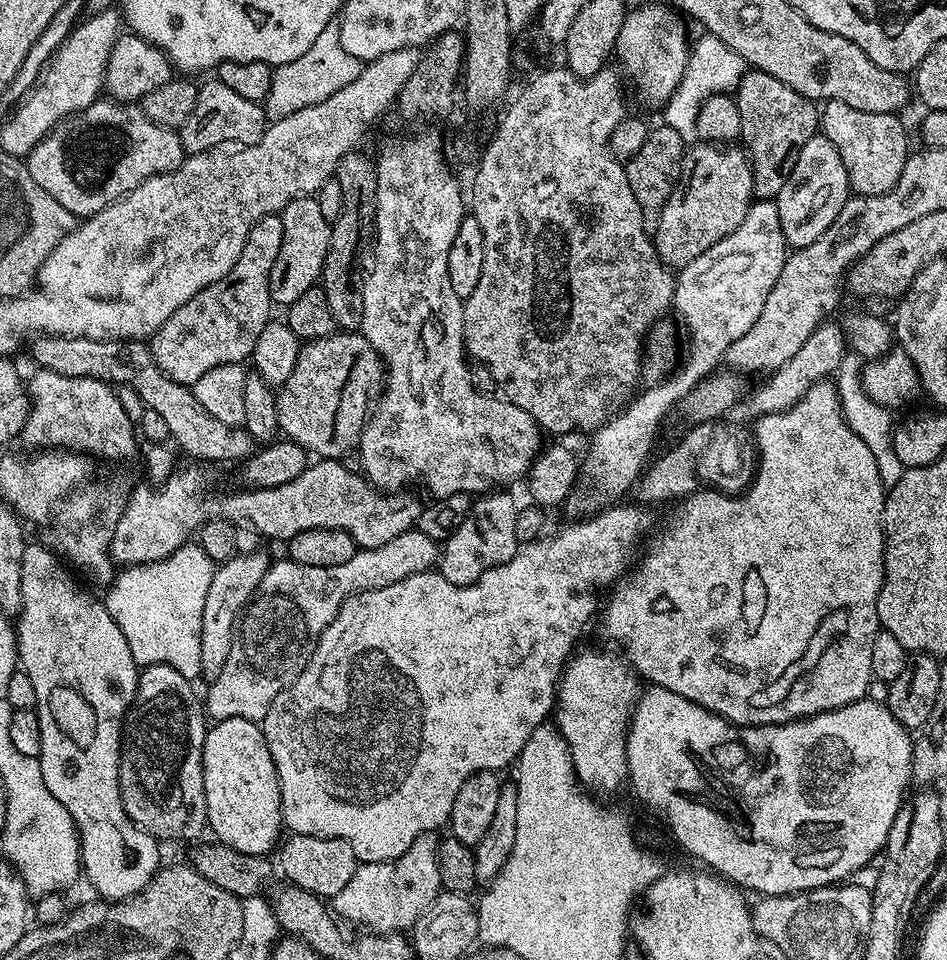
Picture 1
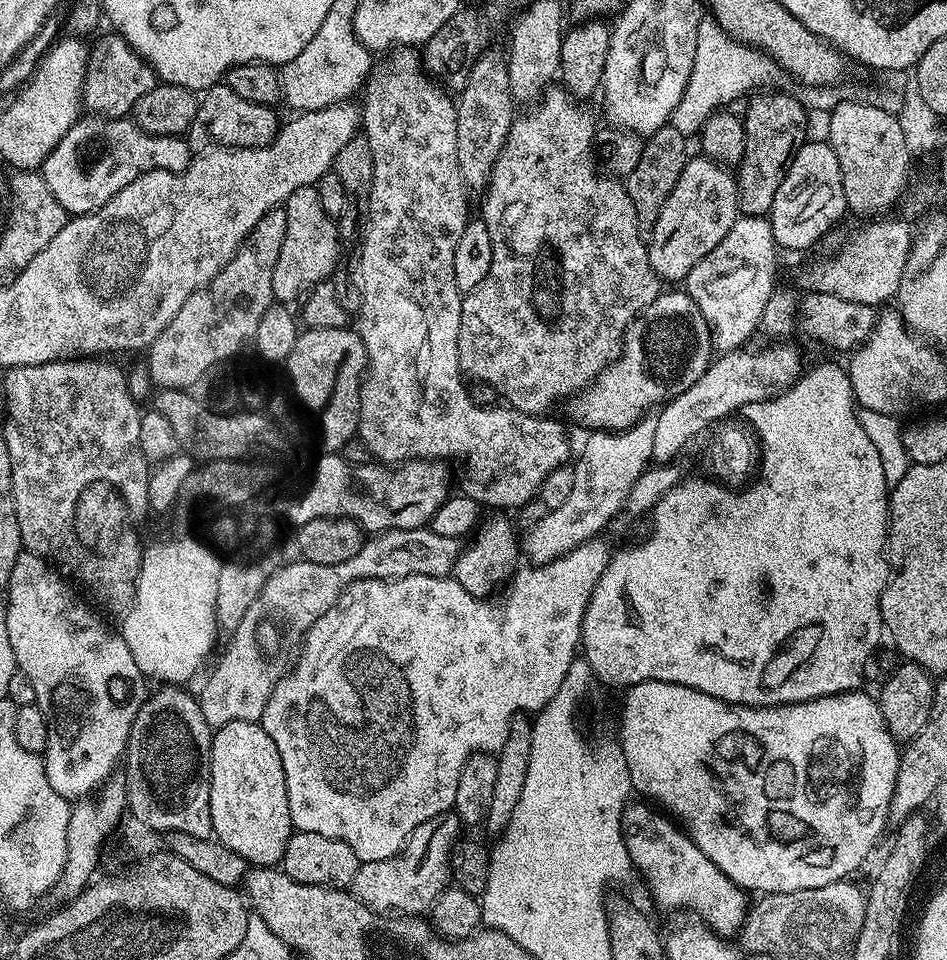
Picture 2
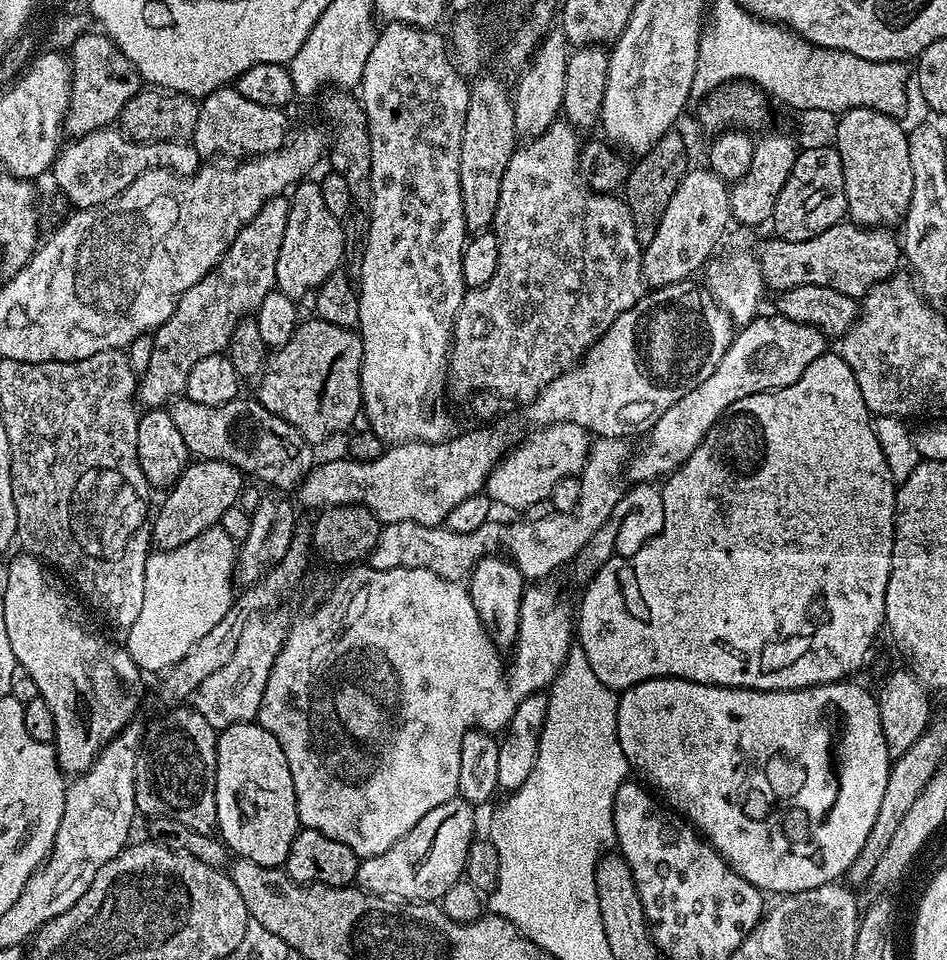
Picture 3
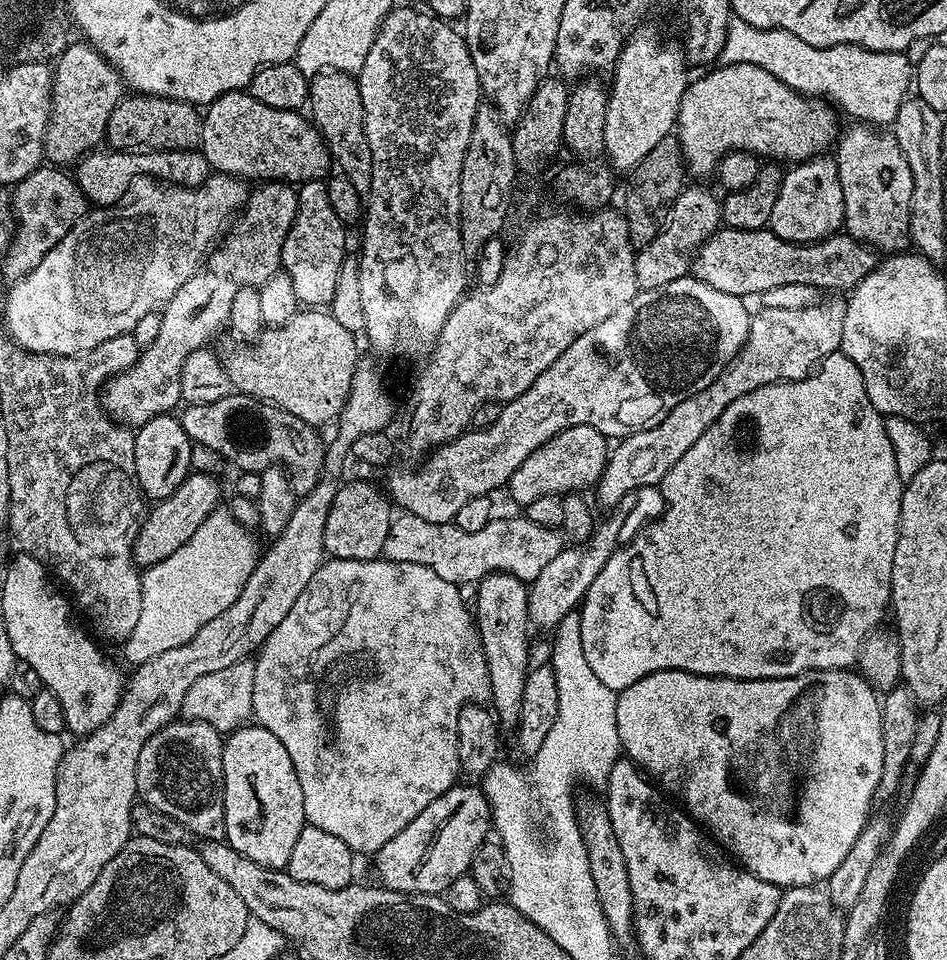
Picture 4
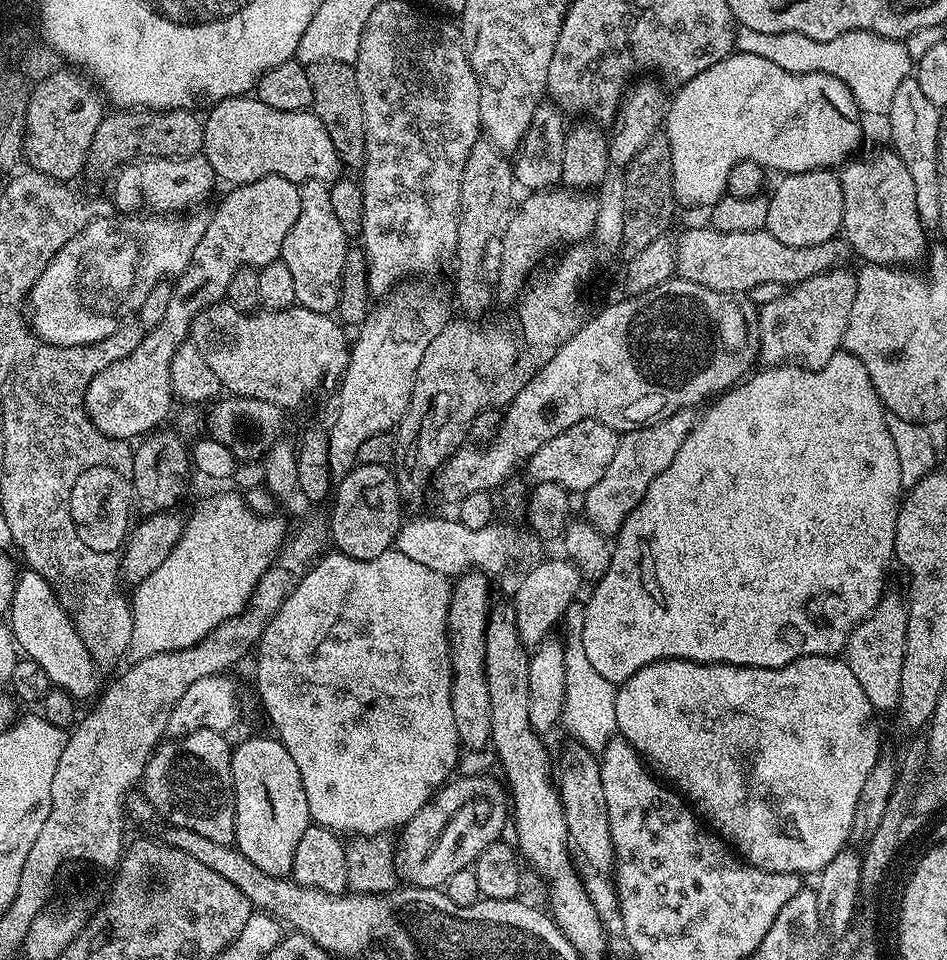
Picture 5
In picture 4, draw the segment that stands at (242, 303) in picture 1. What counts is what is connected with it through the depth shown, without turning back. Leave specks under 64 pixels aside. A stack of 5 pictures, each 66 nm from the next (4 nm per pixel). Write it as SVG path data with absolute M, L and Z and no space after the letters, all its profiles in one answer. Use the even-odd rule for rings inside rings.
M264 182L256 187L260 188L253 187L249 191L243 208L239 209L238 215L231 227L227 229L222 243L209 251L208 255L204 257L204 263L200 265L200 269L179 288L178 294L174 294L174 298L170 298L164 305L160 312L159 333L154 342L150 342L148 347L141 351L134 366L111 377L104 385L100 393L100 405L117 424L135 430L141 424L150 422L150 418L169 415L173 411L172 407L181 403L182 362L186 362L186 358L190 358L190 354L194 354L194 350L209 347L213 343L211 340L220 331L222 333L225 331L230 318L230 306L234 306L234 298L237 297L238 290L243 288L259 289L260 285L265 284L274 273L281 271L282 242L286 242L286 234L290 234L290 226L294 222L298 210L297 189L288 182Z

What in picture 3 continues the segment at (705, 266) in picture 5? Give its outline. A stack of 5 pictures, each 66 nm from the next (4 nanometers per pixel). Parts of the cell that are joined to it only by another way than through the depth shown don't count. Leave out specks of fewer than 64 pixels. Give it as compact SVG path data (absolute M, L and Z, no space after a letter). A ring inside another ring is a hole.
M841 222L830 226L822 234L805 240L781 240L771 238L758 251L758 265L764 279L765 289L779 294L790 290L794 286L830 286L830 290L838 290L838 294L846 294L863 298L867 292L878 282L890 280L897 275L902 264L902 249L900 241L891 231L884 228L861 228L860 225L851 222Z

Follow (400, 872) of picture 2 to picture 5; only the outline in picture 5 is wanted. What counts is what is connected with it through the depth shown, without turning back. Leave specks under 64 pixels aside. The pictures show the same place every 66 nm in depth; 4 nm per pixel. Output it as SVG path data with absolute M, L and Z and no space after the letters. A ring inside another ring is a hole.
M465 776L449 783L440 789L431 800L403 825L404 848L402 844L402 876L414 888L443 889L446 878L458 874L458 870L472 868L476 860L486 850L486 846L497 843L501 839L500 831L504 828L504 819L510 816L510 808L506 803L506 792L499 779L484 784L485 777Z

